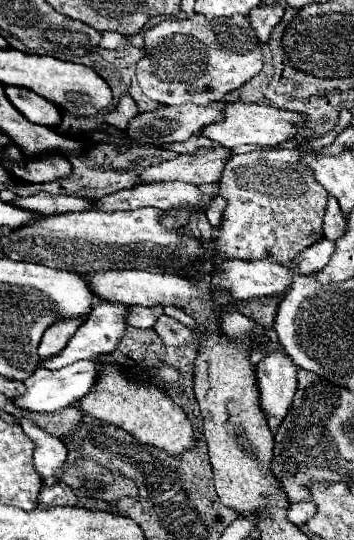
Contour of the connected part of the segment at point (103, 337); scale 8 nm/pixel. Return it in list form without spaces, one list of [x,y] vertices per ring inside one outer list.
[[[97,300],[95,302],[97,308],[93,306],[91,314],[87,316],[87,320],[81,322],[81,326],[77,328],[77,332],[73,334],[73,338],[69,340],[69,344],[65,346],[63,352],[59,352],[57,356],[51,356],[47,360],[41,362],[43,368],[49,368],[49,370],[57,370],[57,368],[63,368],[63,366],[69,366],[77,360],[97,360],[99,356],[107,354],[107,352],[113,352],[117,348],[117,344],[121,342],[123,334],[125,334],[125,328],[127,328],[127,312],[129,312],[129,306],[127,304],[111,304],[107,300]]]

